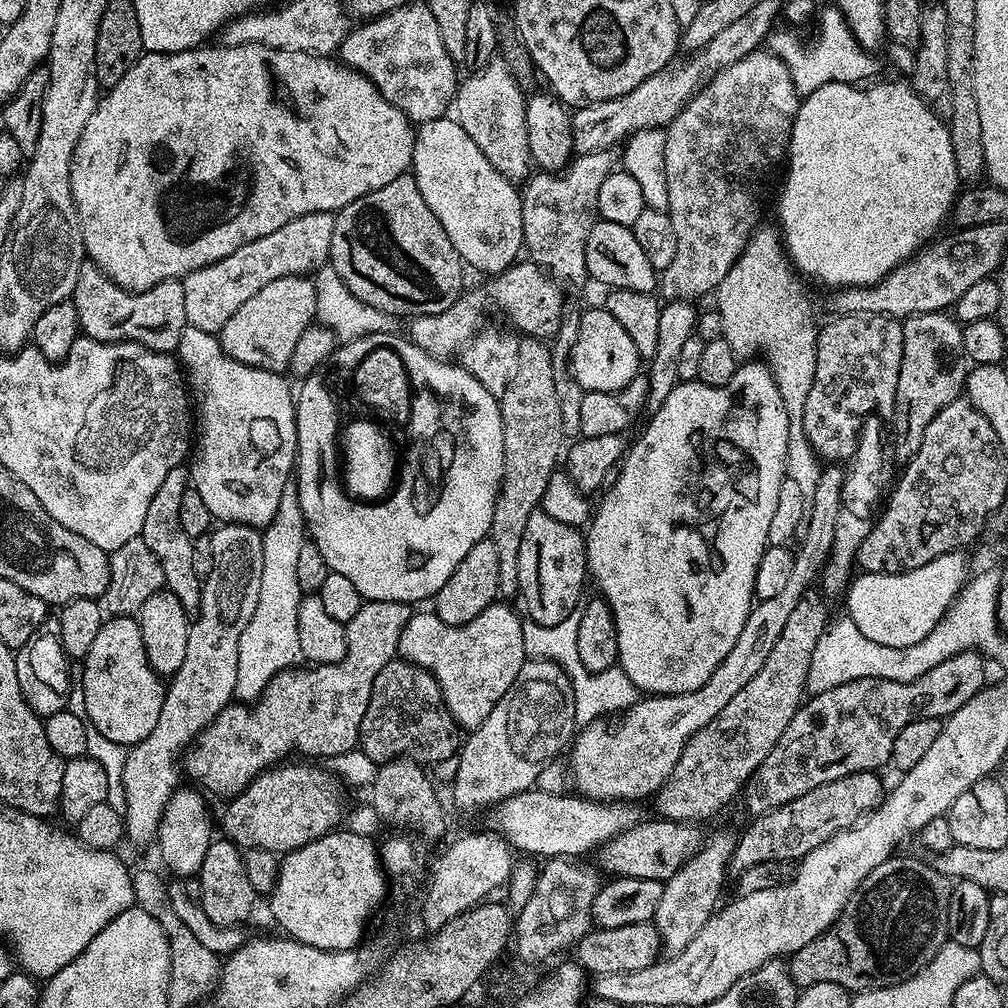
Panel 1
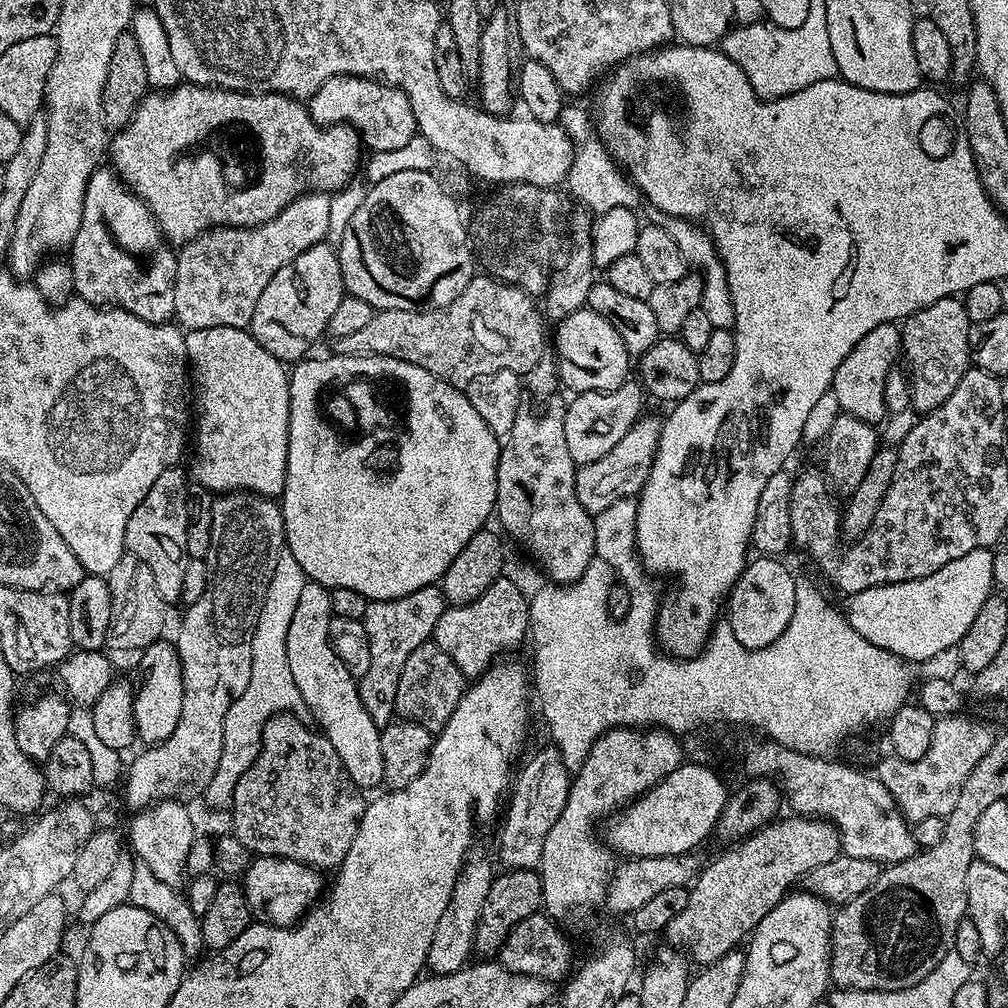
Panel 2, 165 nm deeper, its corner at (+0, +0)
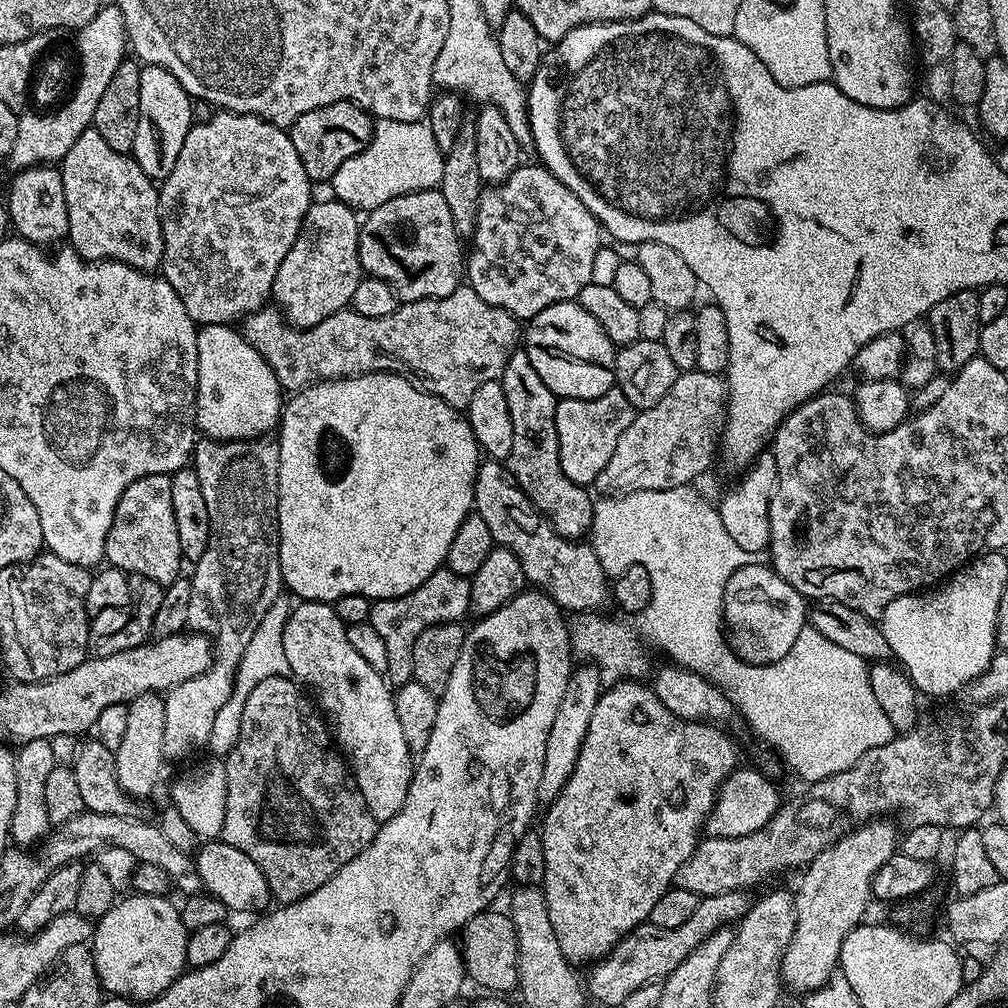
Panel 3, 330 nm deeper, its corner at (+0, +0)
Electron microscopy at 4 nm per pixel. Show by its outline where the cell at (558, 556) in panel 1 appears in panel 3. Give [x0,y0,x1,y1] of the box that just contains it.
[499,350,594,540]

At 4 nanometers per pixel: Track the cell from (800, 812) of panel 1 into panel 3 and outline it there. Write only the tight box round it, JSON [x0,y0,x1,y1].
[586,890,750,1006]

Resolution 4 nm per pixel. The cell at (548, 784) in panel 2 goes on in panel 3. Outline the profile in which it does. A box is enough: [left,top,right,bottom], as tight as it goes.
[536,663,601,805]

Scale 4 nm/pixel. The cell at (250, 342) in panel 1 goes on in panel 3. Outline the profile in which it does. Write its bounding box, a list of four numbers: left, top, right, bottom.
[271,199,362,328]

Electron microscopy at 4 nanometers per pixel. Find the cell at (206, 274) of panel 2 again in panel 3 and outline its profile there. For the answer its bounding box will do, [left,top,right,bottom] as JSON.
[159,110,314,326]

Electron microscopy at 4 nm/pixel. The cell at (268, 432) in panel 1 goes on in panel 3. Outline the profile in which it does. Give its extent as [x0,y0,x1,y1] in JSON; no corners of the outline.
[196,324,282,440]

